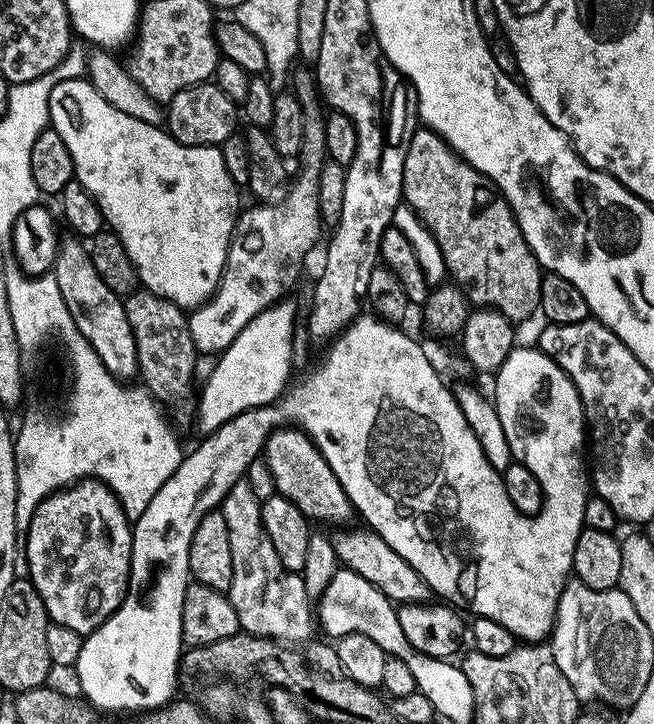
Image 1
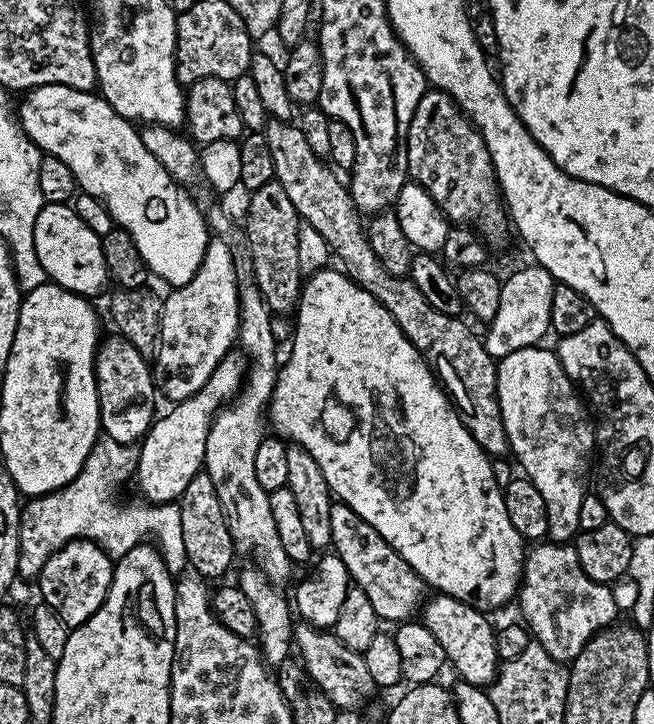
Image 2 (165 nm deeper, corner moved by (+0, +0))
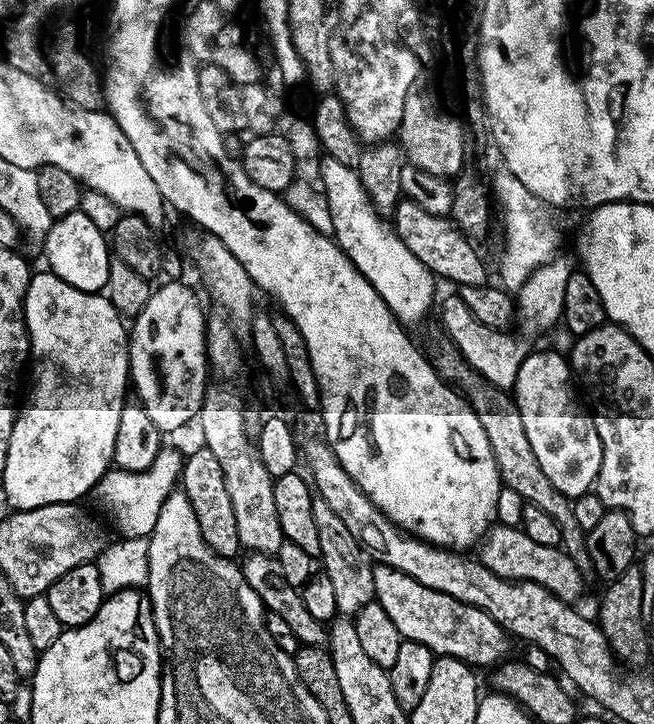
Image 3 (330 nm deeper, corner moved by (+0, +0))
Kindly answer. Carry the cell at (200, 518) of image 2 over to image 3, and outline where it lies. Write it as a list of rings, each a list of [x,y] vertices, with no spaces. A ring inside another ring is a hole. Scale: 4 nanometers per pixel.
[[[197,446],[189,456],[183,457],[178,484],[186,498],[190,498],[190,506],[194,508],[194,518],[198,518],[198,530],[202,530],[206,546],[210,546],[210,550],[214,550],[214,554],[219,556],[239,557],[242,549],[238,542],[234,506],[230,503],[230,494],[226,491],[222,466],[215,460],[214,454],[210,454],[208,448]]]

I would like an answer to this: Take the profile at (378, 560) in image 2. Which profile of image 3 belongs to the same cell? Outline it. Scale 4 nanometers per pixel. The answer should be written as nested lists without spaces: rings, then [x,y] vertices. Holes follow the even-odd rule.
[[[376,564],[372,573],[375,603],[386,610],[386,615],[394,621],[394,626],[398,626],[398,634],[404,639],[426,646],[436,656],[465,660],[476,670],[491,669],[509,655],[510,637],[501,624],[490,618],[490,614],[458,602],[458,598],[450,598],[450,594],[442,594],[442,590],[430,590],[430,586],[414,582],[410,574],[402,574],[402,570],[394,570],[385,564]]]

